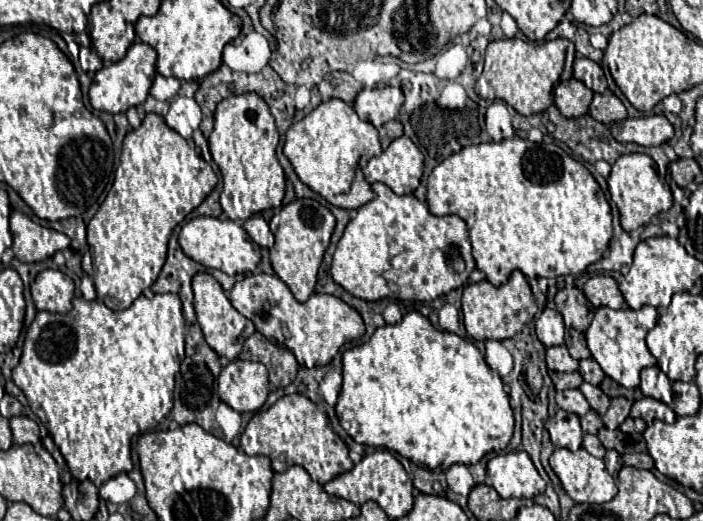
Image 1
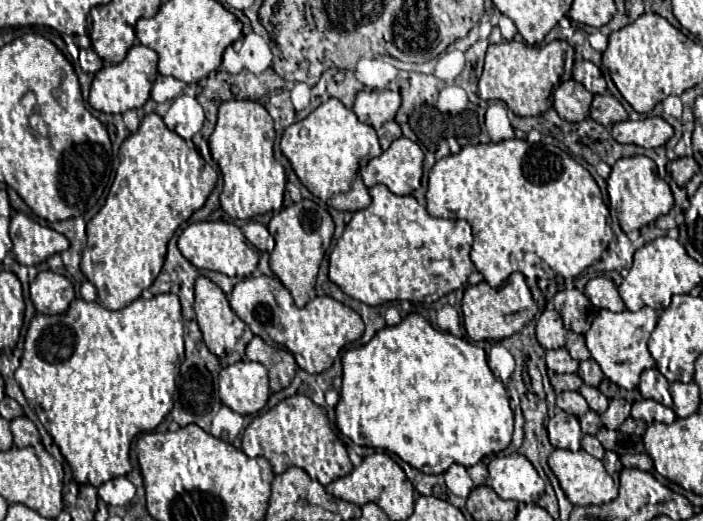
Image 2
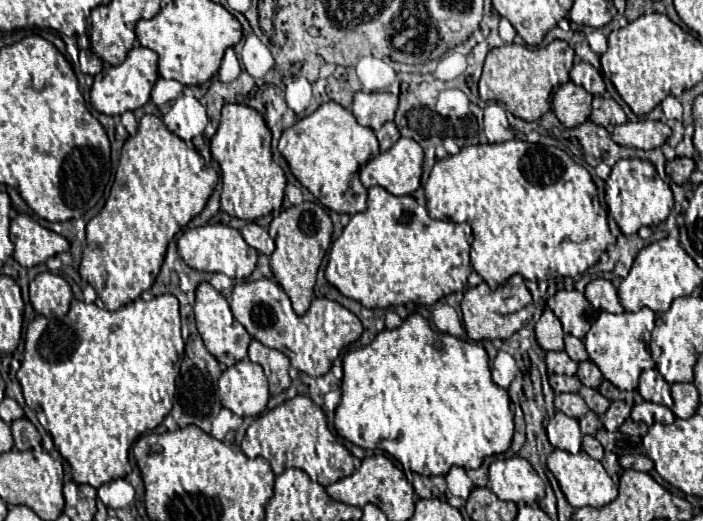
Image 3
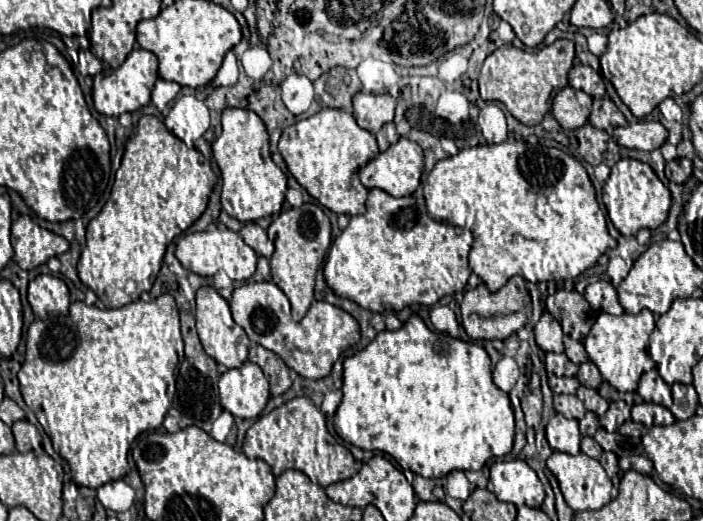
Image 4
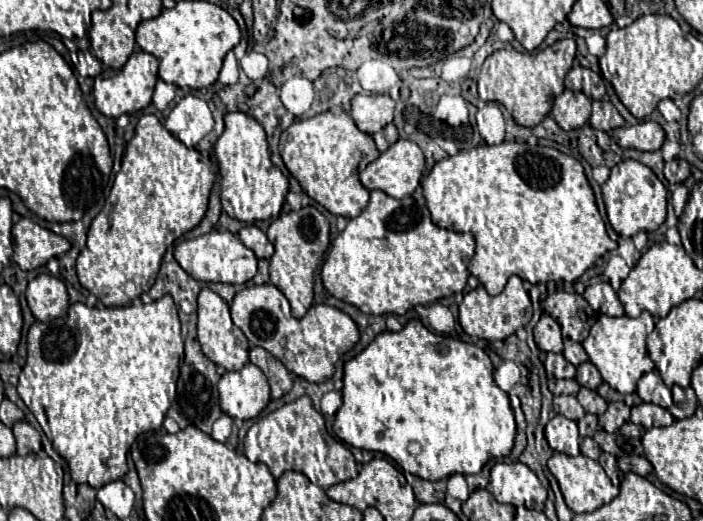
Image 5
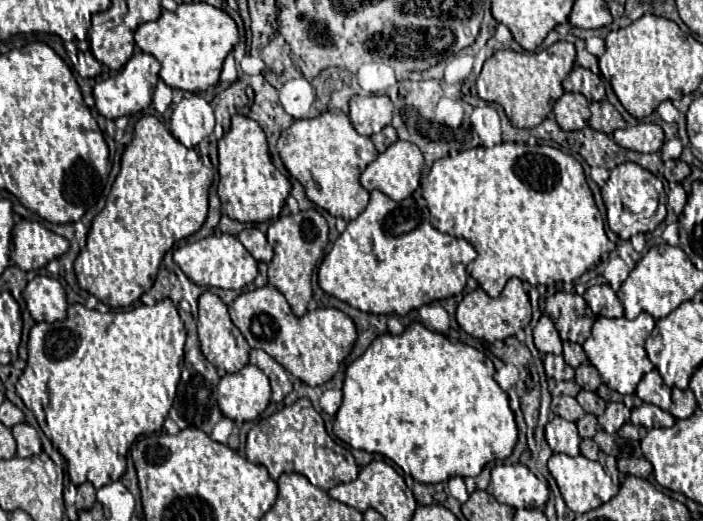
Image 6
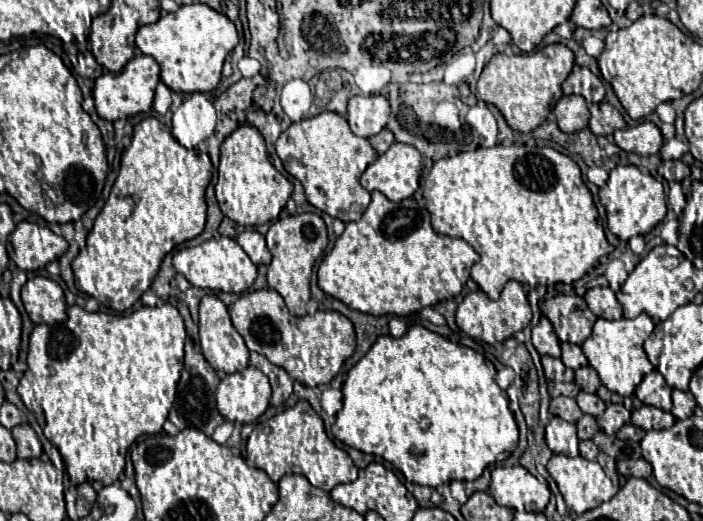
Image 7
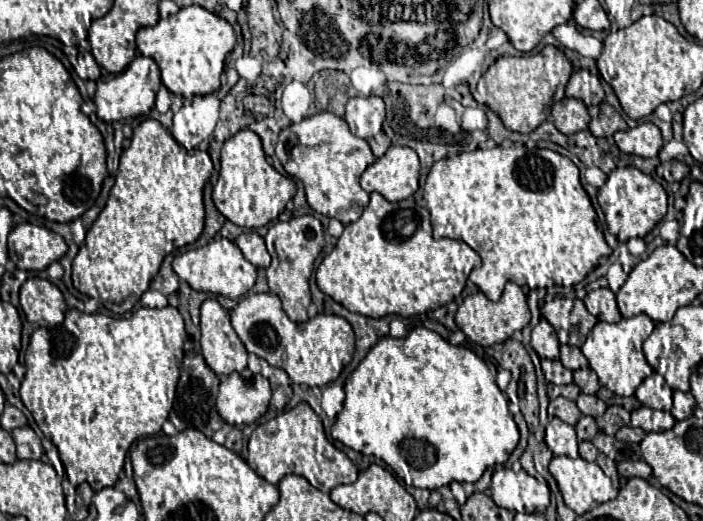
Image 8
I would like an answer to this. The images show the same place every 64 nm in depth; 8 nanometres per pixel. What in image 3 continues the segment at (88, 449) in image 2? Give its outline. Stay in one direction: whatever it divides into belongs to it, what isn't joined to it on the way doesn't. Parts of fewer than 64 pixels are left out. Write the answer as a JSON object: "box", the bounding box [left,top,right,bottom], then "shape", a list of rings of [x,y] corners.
{"box":[16,294,185,488],"shape":[[[172,294],[156,296],[150,302],[138,298],[114,312],[72,300],[64,318],[36,316],[30,322],[24,360],[16,376],[26,404],[36,410],[54,446],[72,466],[74,482],[98,488],[114,478],[126,476],[130,472],[128,456],[132,442],[140,434],[154,430],[168,416],[176,390],[178,362],[185,354],[180,323],[178,300]]]}

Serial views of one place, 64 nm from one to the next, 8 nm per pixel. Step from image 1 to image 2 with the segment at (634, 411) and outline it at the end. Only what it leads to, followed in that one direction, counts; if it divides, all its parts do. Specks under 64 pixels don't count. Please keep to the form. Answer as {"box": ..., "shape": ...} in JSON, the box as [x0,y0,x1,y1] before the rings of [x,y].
{"box":[630,399,676,426],"shape":[[[643,399],[633,404],[630,415],[635,420],[644,420],[648,426],[654,422],[671,424],[676,420],[676,415],[672,408],[652,399]]]}

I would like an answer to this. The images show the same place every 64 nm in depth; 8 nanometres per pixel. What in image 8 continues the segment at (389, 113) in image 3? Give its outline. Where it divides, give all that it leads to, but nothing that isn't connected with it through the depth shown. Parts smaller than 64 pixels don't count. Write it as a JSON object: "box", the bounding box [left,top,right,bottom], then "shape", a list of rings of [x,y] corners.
{"box":[344,96,386,138],"shape":[[[354,96],[346,104],[344,120],[352,134],[360,138],[372,138],[382,130],[386,118],[386,104],[380,96]]]}

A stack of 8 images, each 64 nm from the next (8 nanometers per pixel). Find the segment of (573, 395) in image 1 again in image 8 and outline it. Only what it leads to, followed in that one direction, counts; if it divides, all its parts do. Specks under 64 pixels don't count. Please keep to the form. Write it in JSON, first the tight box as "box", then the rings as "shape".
{"box":[547,396,582,424],"shape":[[[558,396],[558,398],[551,400],[547,408],[548,416],[550,419],[556,417],[568,424],[576,424],[578,418],[582,416],[576,402],[574,400],[568,400],[564,396]]]}

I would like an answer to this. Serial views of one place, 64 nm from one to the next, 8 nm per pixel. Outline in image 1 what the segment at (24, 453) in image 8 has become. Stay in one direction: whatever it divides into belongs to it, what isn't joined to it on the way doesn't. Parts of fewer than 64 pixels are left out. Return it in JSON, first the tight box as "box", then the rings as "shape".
{"box":[10,416,40,444],"shape":[[[14,416],[10,418],[10,428],[16,444],[36,444],[40,442],[38,424],[28,416]]]}

